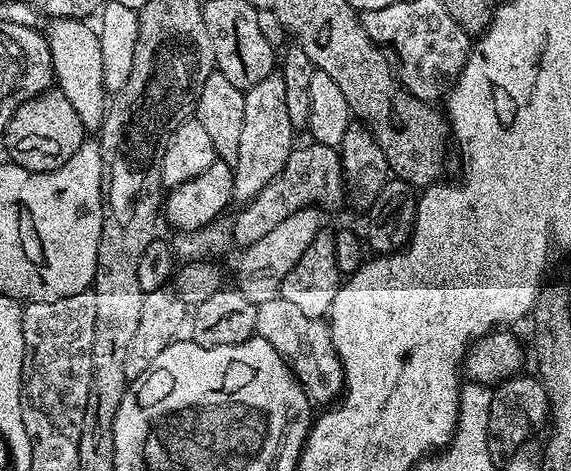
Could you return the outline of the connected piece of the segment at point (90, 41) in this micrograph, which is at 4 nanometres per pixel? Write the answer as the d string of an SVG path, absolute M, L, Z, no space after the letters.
M49 19L47 25L49 28L44 28L43 34L51 49L56 90L71 101L83 126L87 129L100 128L107 110L107 92L103 85L103 49L99 49L96 30L79 19Z

